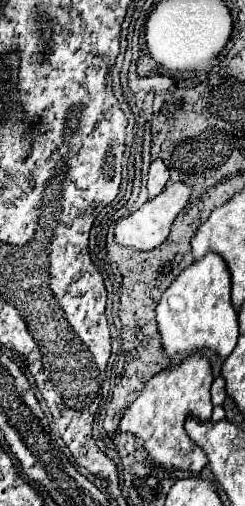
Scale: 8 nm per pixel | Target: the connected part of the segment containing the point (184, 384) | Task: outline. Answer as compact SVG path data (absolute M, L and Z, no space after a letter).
M190 355L184 363L170 371L162 371L156 377L152 377L140 397L128 407L126 415L120 421L120 431L132 433L138 443L148 451L148 457L166 469L180 469L190 471L198 475L206 463L208 457L202 453L198 445L190 441L190 437L184 431L186 419L198 419L208 421L212 415L212 403L210 403L210 385L212 385L212 369L206 357L202 355Z

